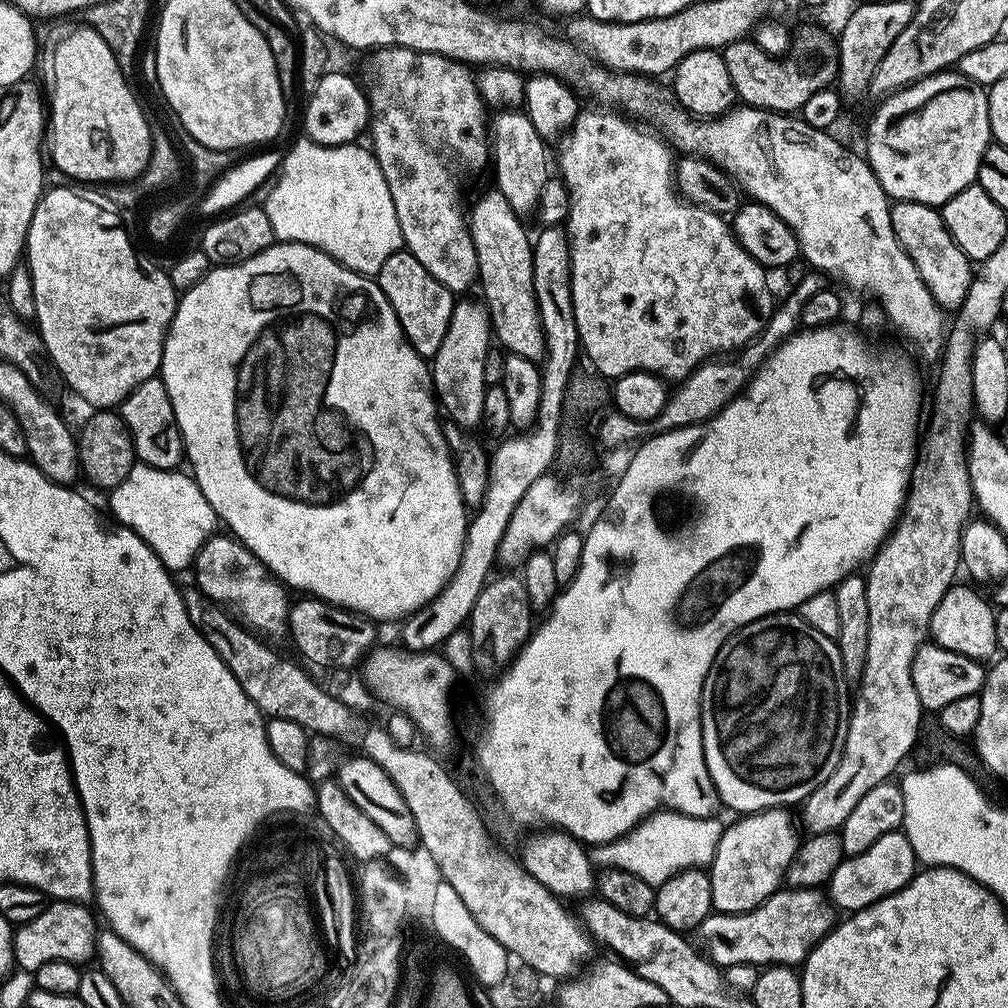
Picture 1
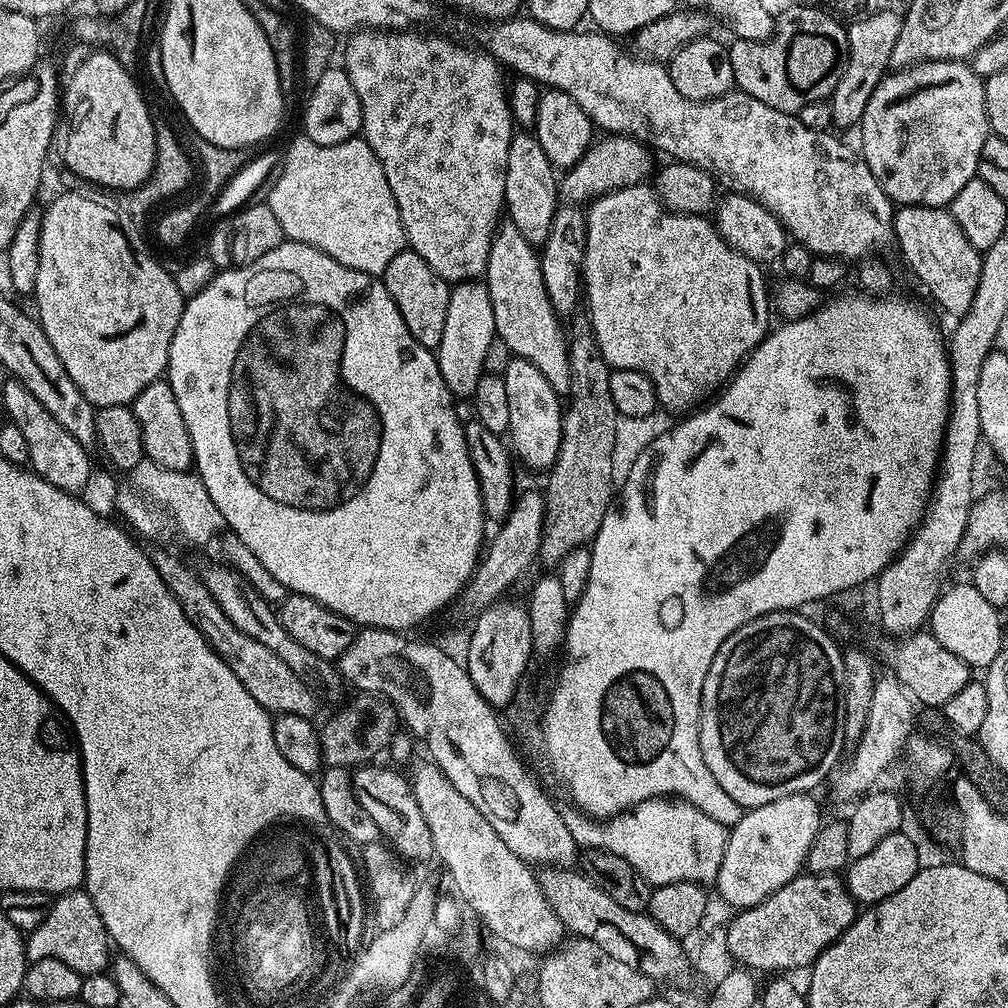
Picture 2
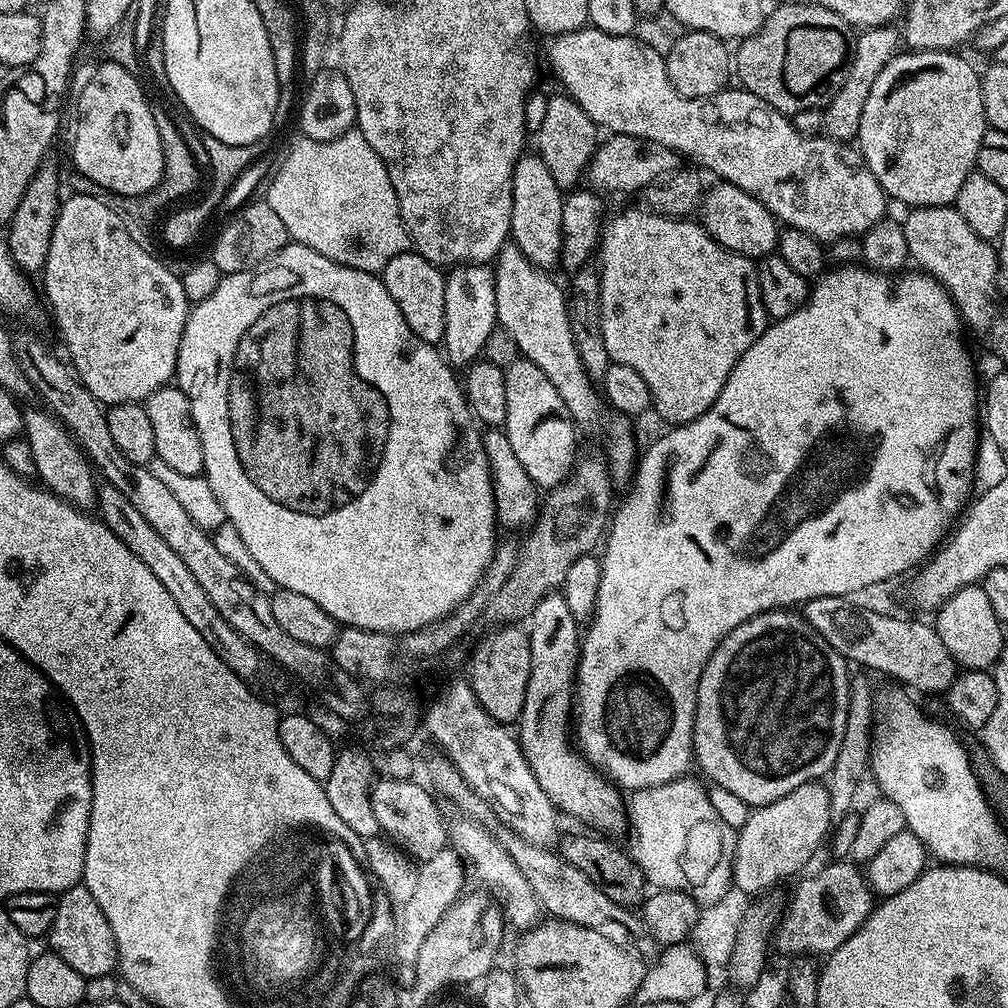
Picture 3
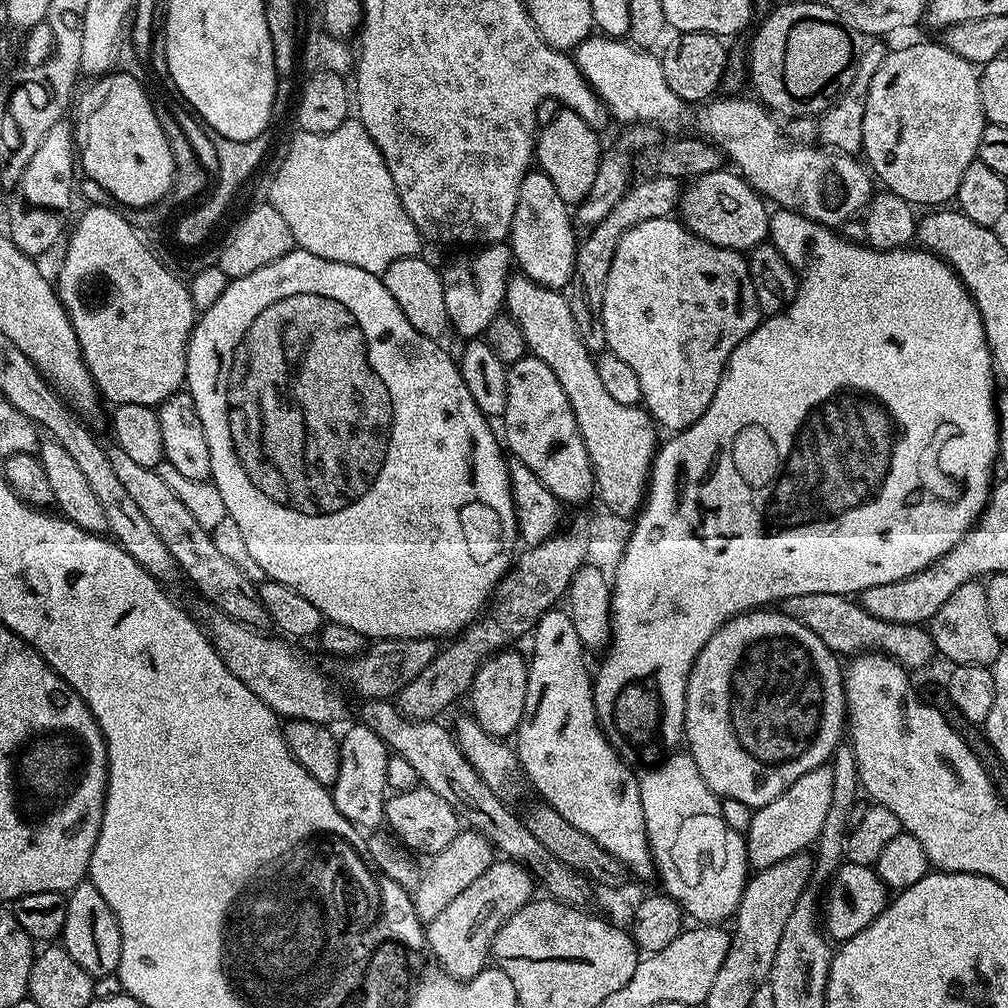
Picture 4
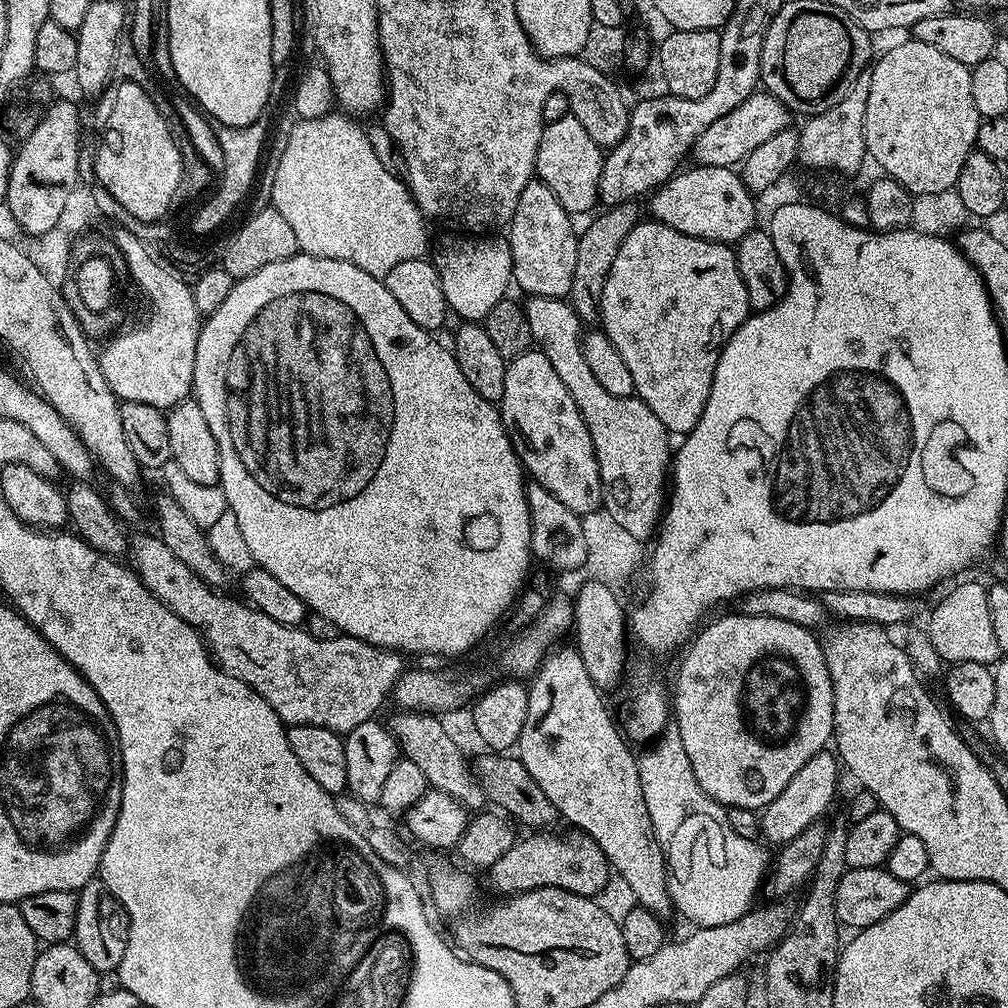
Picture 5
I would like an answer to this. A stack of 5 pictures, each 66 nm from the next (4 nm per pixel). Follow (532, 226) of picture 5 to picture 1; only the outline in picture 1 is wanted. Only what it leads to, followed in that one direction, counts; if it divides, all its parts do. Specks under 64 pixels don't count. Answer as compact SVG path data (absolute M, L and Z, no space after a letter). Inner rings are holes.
M504 110L495 117L490 136L490 164L496 167L495 187L510 202L517 216L527 217L527 212L535 213L540 207L542 188L550 179L548 172L549 145L534 130L527 114L520 110Z

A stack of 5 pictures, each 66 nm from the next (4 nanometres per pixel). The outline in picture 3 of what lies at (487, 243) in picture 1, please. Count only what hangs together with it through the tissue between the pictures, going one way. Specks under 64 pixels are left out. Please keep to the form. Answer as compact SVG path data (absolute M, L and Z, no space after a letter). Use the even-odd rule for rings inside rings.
M512 242L500 249L494 261L494 271L497 325L513 338L519 355L534 362L534 366L550 378L554 390L558 390L558 398L562 398L572 416L572 423L581 429L589 428L604 439L602 456L612 480L631 481L638 463L636 436L628 425L631 424L629 417L613 414L606 407L603 395L582 366L582 358L578 358L578 348L574 346L574 334L570 330L565 289L560 289L545 269L529 262L526 254Z

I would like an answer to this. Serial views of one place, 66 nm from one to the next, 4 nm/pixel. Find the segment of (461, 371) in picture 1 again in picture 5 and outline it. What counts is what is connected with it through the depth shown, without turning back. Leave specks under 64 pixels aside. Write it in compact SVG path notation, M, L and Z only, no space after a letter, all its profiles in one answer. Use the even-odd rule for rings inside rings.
M464 234L448 240L434 256L434 263L440 281L442 294L453 317L461 316L464 322L483 321L500 300L509 295L508 284L513 283L512 255L504 234Z

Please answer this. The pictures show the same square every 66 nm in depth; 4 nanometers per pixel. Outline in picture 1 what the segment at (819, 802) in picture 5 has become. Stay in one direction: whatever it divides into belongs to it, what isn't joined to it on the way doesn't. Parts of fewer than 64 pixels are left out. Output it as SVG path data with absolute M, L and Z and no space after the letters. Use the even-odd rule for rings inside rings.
M787 807L750 812L741 815L737 824L729 823L725 827L710 865L712 906L715 911L749 912L781 891L788 868L802 841L788 812L791 811Z

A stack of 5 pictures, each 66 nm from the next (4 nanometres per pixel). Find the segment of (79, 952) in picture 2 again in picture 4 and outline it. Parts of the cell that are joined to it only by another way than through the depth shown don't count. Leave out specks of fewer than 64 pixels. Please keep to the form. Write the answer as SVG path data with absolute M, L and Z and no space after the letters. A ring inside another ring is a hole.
M87 878L78 887L67 893L66 899L68 905L62 933L62 947L70 954L70 958L74 958L74 962L78 962L78 966L82 966L82 970L89 972L93 978L115 973L120 967L122 958L122 934L114 910L110 910L106 898L102 898L102 894L98 894L98 886L94 886L92 881Z

